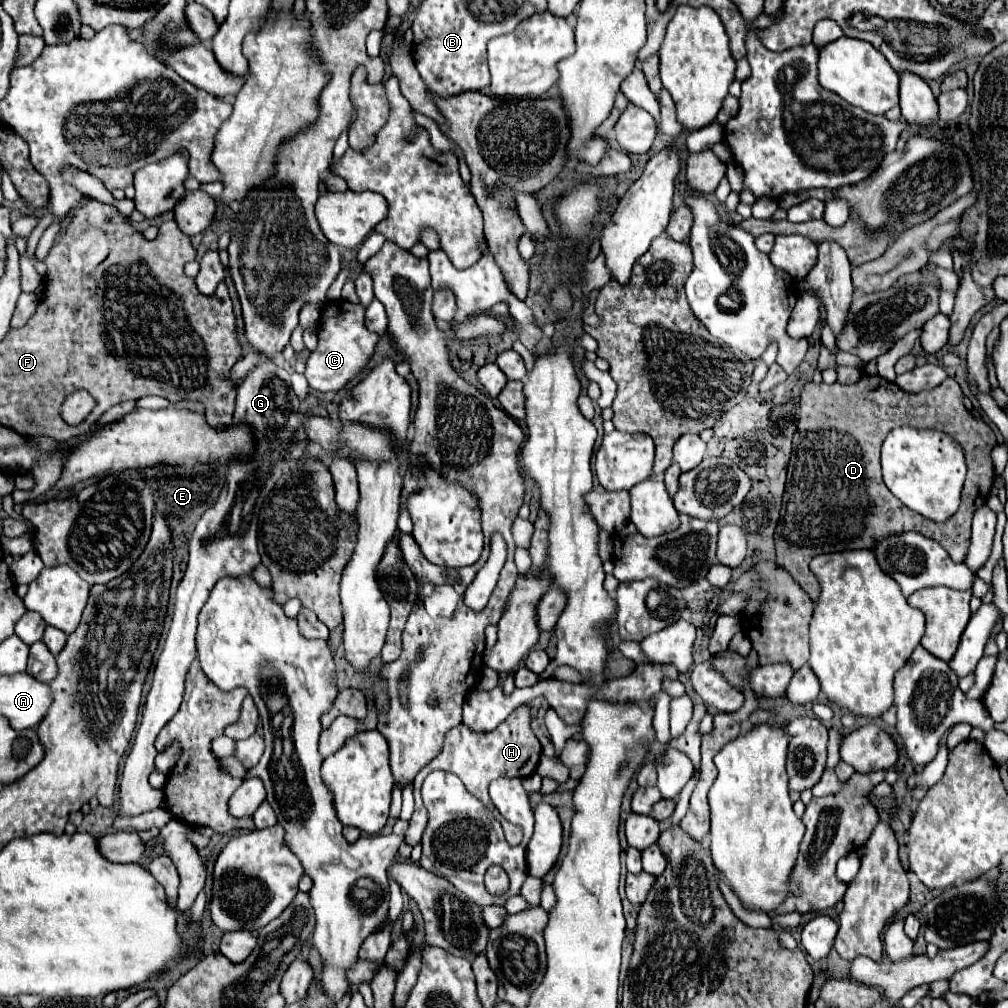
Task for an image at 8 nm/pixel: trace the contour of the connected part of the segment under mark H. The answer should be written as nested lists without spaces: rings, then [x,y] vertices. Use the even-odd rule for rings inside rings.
[[[521,704],[519,708],[515,708],[509,718],[505,722],[501,722],[495,730],[491,732],[475,732],[471,730],[469,726],[465,724],[459,724],[455,726],[453,730],[449,730],[449,734],[445,734],[445,744],[443,744],[443,750],[441,754],[431,762],[427,764],[417,776],[415,776],[415,782],[413,782],[413,794],[415,794],[415,812],[413,812],[413,818],[409,822],[409,828],[405,832],[405,842],[409,846],[417,846],[421,842],[421,836],[423,836],[423,830],[427,826],[427,810],[421,802],[421,784],[425,780],[425,776],[433,770],[447,770],[447,772],[453,772],[455,776],[461,778],[461,782],[465,784],[465,788],[477,796],[491,812],[499,814],[497,808],[493,806],[489,794],[487,794],[487,788],[489,784],[495,780],[495,778],[527,778],[531,776],[535,770],[537,770],[537,764],[539,764],[539,758],[541,758],[541,744],[539,740],[533,736],[531,728],[529,728],[529,720],[531,720],[531,712],[529,712],[529,706],[527,704]]]

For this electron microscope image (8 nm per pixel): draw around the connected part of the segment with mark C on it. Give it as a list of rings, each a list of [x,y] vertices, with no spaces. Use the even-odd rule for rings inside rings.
[[[345,302],[345,312],[337,312],[337,316],[329,318],[329,326],[319,326],[317,338],[319,342],[307,362],[305,378],[309,386],[319,392],[339,392],[345,388],[345,384],[367,366],[379,340],[365,326],[365,308],[351,302]]]

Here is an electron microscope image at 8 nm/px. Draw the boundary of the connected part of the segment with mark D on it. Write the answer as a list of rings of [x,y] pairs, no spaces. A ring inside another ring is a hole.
[[[861,374],[861,378],[855,384],[835,382],[831,386],[825,386],[825,384],[807,382],[801,390],[799,424],[797,424],[797,432],[793,434],[793,454],[791,454],[791,460],[787,466],[787,486],[785,486],[785,494],[783,494],[781,520],[775,530],[777,564],[781,568],[785,568],[801,584],[801,588],[815,600],[819,596],[819,584],[817,584],[817,578],[813,576],[813,572],[809,570],[809,562],[813,560],[813,556],[827,554],[827,552],[841,552],[841,550],[857,550],[857,548],[873,550],[877,546],[877,542],[881,542],[881,538],[889,538],[889,534],[919,532],[919,534],[939,542],[955,562],[963,562],[969,552],[969,544],[971,544],[973,512],[981,504],[987,502],[987,494],[993,486],[995,470],[993,470],[993,462],[991,462],[989,454],[995,444],[997,444],[997,440],[995,440],[993,430],[981,418],[975,418],[965,408],[963,392],[953,378],[945,378],[943,384],[939,384],[937,388],[919,392],[919,394],[903,392],[897,384],[893,384],[881,376],[869,376],[869,374]],[[897,426],[943,430],[949,436],[957,438],[957,442],[965,450],[969,472],[967,472],[967,480],[965,480],[963,494],[961,494],[961,506],[943,524],[937,524],[937,522],[909,510],[883,484],[879,450],[881,450],[885,436]]]

